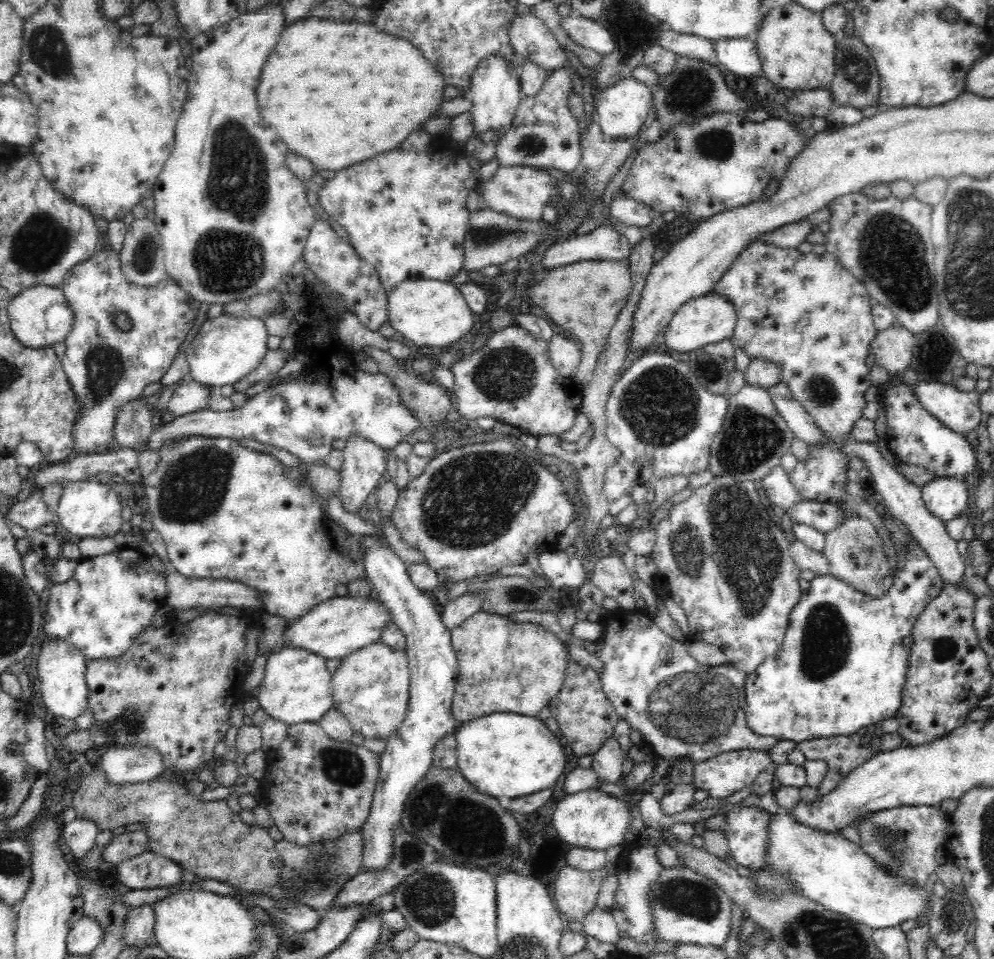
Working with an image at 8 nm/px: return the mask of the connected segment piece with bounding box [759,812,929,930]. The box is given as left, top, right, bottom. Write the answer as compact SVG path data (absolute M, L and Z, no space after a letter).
M788 812L770 814L768 818L768 842L766 842L766 856L764 864L759 870L766 869L774 877L784 877L788 883L790 892L804 896L824 909L844 915L854 922L868 926L870 929L882 929L888 926L899 926L902 920L916 920L918 914L922 914L928 906L928 887L912 887L906 880L892 875L886 867L880 867L874 863L870 856L866 855L858 844L848 841L838 832L824 832L817 828L810 828L789 815Z

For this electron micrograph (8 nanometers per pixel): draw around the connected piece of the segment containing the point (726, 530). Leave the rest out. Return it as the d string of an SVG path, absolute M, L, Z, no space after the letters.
M730 475L716 477L712 482L698 487L694 490L692 496L686 500L676 499L674 505L669 510L668 516L659 522L656 526L656 542L651 552L652 560L657 566L657 574L654 575L654 586L662 588L670 594L670 598L674 602L678 602L680 608L684 610L687 621L689 622L690 634L686 635L687 641L704 641L718 648L727 657L727 665L739 670L746 675L751 674L766 661L766 658L774 656L777 649L782 645L782 640L788 626L788 618L790 610L794 608L794 604L798 604L802 592L798 587L798 579L800 578L800 569L794 562L790 542L786 539L784 531L780 529L774 520L770 517L766 508L766 503L760 501L758 495L760 487L752 481L738 482Z

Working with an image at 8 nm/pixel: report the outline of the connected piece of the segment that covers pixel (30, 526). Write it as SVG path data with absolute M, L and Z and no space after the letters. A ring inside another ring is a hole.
M34 491L27 499L16 500L4 514L4 520L8 525L18 524L27 532L32 533L44 524L58 524L58 515L52 514L42 499L41 491Z

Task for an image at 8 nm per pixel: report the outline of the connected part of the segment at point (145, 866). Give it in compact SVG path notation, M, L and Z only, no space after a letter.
M150 850L116 865L119 882L132 890L179 887L183 872L180 864Z

